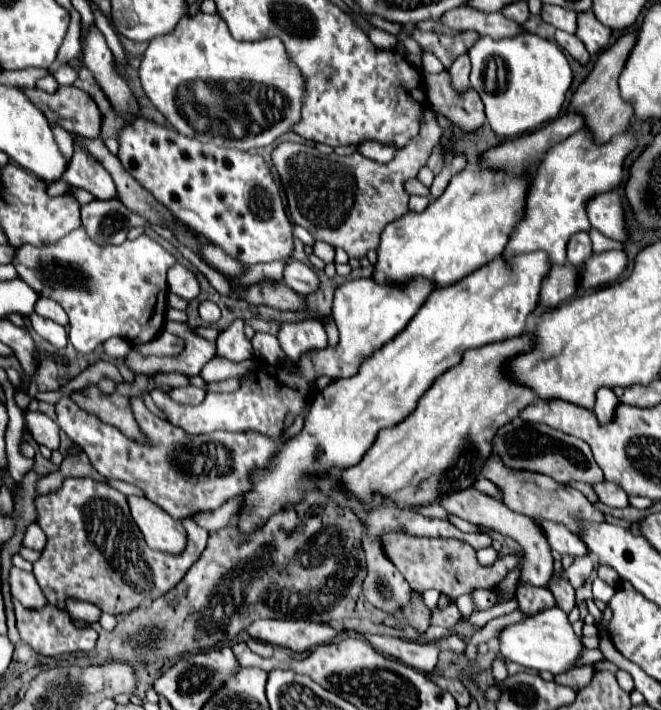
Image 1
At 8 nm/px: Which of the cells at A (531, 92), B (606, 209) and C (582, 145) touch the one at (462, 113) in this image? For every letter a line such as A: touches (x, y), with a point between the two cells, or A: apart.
A: touches (481, 100)
B: apart
C: apart

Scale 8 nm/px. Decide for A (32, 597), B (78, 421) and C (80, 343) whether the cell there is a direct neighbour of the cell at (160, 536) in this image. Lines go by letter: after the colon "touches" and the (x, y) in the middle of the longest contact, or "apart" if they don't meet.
A: apart
B: touches (163, 509)
C: apart

